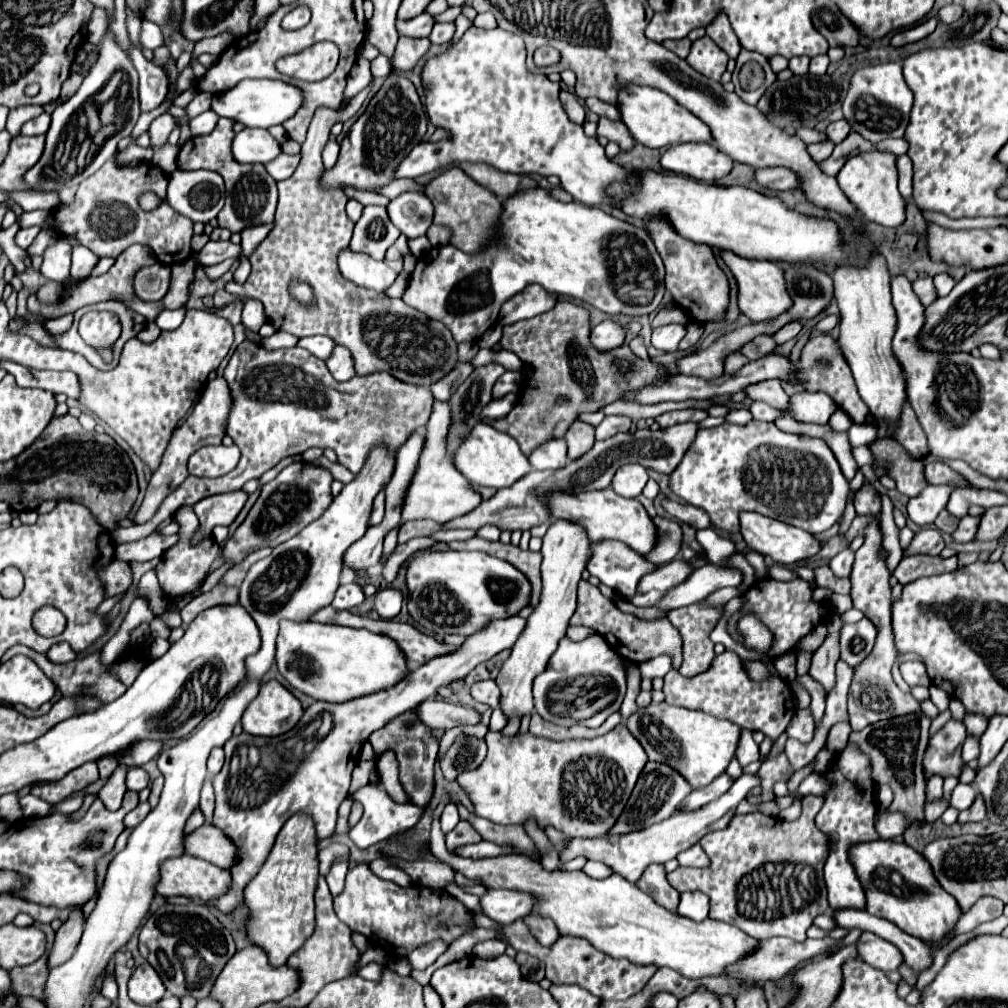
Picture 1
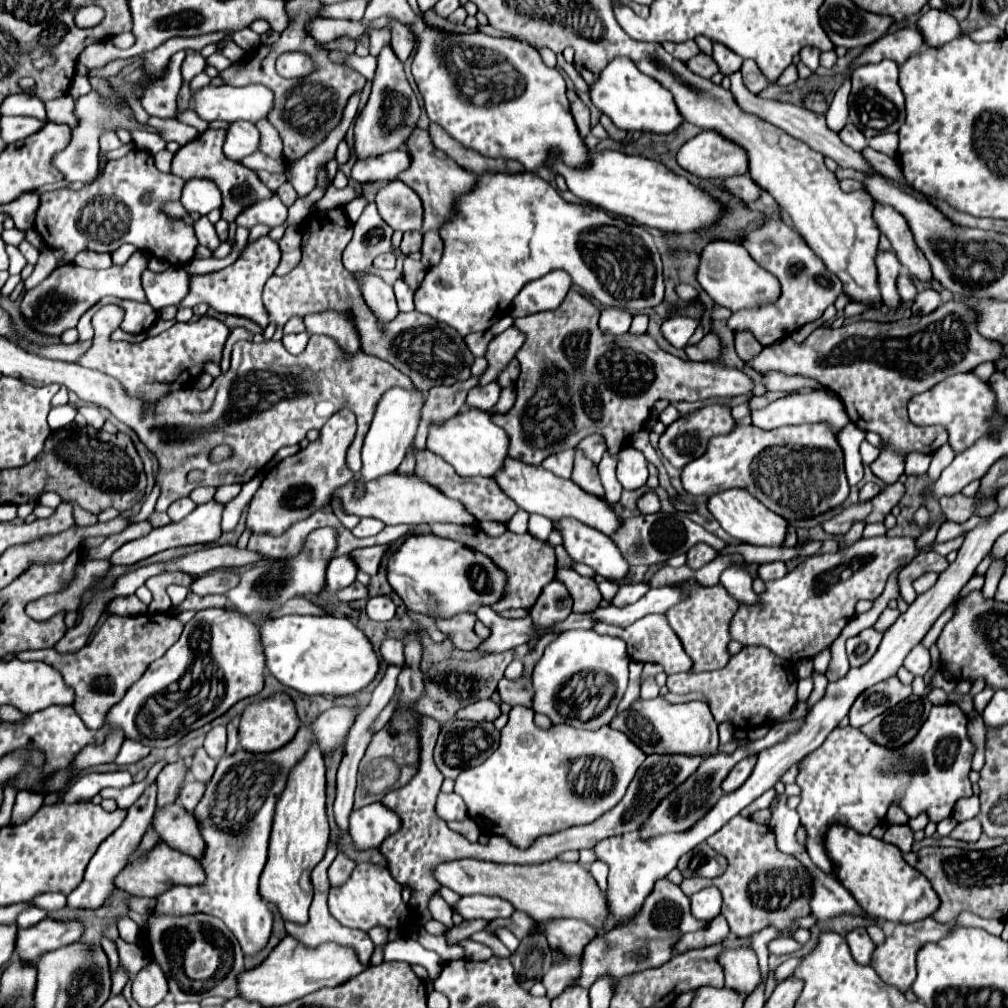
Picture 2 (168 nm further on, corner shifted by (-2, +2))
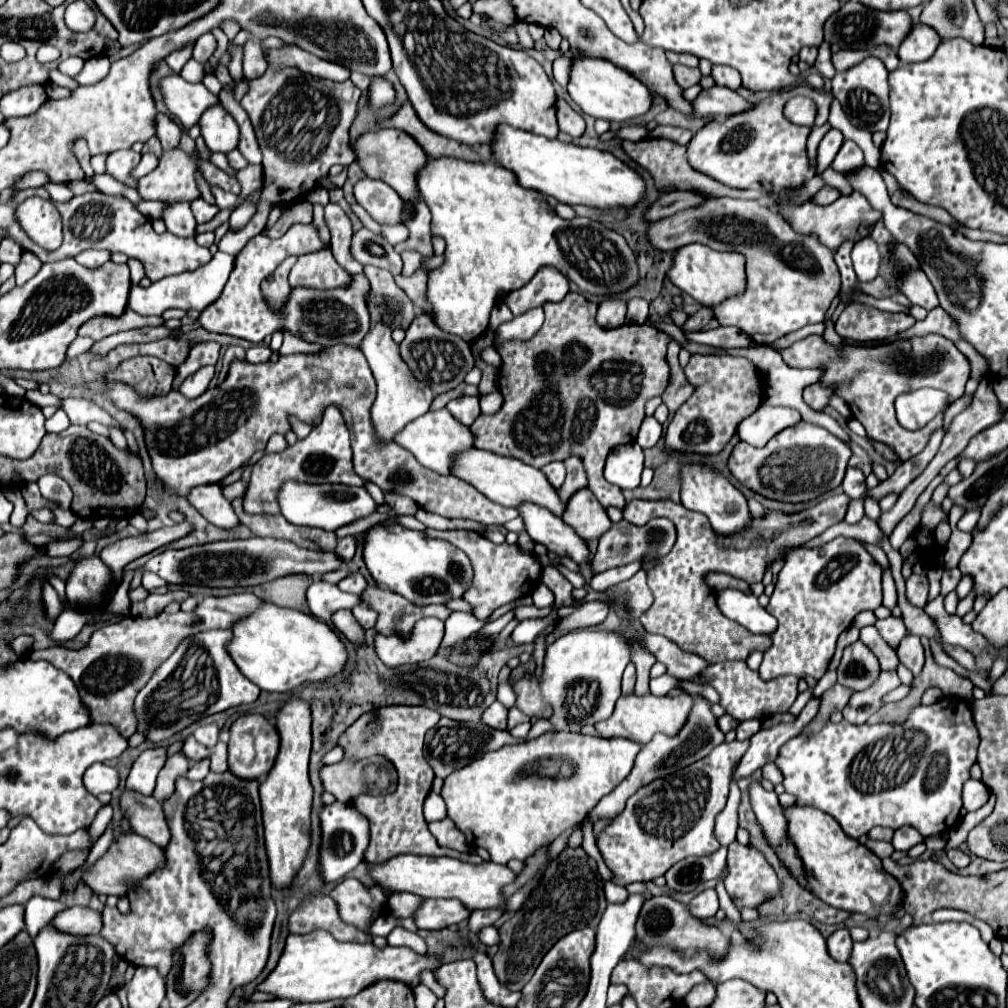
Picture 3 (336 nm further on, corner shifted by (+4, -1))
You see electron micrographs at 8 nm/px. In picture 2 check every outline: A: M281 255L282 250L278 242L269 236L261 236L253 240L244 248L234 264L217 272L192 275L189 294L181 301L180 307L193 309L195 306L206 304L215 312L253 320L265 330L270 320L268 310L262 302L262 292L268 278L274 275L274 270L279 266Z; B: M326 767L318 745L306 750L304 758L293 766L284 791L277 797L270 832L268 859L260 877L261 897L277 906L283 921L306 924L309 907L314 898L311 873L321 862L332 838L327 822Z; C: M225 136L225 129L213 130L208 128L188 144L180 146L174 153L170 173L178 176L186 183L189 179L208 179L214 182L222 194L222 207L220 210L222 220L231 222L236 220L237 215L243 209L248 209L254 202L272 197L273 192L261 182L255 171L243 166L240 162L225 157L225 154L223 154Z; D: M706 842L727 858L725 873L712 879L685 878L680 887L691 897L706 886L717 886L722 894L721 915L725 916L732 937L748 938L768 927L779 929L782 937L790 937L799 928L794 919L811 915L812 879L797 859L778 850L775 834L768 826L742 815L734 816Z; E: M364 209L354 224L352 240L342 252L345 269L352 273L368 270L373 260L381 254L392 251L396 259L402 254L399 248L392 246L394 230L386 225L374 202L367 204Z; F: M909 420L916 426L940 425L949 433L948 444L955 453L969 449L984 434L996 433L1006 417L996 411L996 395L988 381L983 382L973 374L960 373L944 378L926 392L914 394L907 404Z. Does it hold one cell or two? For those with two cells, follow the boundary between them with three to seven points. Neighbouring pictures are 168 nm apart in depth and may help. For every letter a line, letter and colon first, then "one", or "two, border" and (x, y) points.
A: one
B: one
C: one
D: one
E: one
F: one

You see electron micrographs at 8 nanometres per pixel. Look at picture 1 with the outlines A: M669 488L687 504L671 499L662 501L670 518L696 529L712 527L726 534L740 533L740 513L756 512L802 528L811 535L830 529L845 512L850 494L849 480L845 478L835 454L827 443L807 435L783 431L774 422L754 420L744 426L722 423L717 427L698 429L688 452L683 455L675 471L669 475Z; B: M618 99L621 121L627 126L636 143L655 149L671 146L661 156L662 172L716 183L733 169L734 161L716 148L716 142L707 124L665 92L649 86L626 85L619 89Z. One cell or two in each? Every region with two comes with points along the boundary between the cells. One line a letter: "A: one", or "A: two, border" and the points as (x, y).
A: two, border (687, 504), (700, 507), (708, 515), (711, 526)
B: two, border (715, 145), (704, 141), (689, 141), (671, 146)

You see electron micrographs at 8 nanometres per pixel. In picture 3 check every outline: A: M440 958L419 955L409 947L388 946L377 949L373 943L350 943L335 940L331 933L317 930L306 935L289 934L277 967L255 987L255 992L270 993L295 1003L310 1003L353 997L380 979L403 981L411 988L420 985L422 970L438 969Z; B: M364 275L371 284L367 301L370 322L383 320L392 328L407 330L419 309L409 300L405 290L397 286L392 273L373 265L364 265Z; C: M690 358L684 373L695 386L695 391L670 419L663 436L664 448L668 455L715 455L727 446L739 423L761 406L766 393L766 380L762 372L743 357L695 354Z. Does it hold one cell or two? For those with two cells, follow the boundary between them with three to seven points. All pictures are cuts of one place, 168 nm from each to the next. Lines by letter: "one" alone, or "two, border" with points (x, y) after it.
A: one
B: one
C: one

